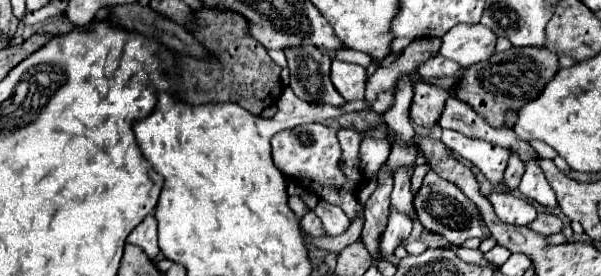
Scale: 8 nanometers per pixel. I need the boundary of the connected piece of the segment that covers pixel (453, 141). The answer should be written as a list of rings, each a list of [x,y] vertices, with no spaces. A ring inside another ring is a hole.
[[[443,130],[441,142],[447,148],[451,148],[451,152],[463,156],[473,166],[477,166],[485,174],[485,178],[491,180],[493,184],[499,184],[503,180],[503,172],[509,158],[507,148],[495,146],[495,144],[489,146],[483,140],[473,140],[453,130]]]

